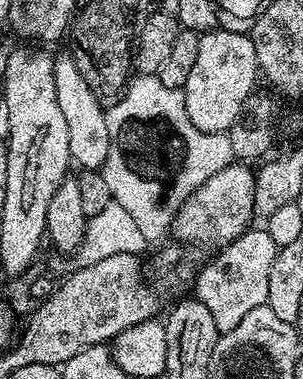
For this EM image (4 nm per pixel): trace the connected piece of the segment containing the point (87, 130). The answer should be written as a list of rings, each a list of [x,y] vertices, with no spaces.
[[[60,55],[54,57],[56,98],[64,114],[68,127],[68,151],[70,160],[79,170],[101,170],[108,158],[109,135],[104,102],[88,87],[84,75],[80,75],[80,67],[76,67],[73,56]]]

